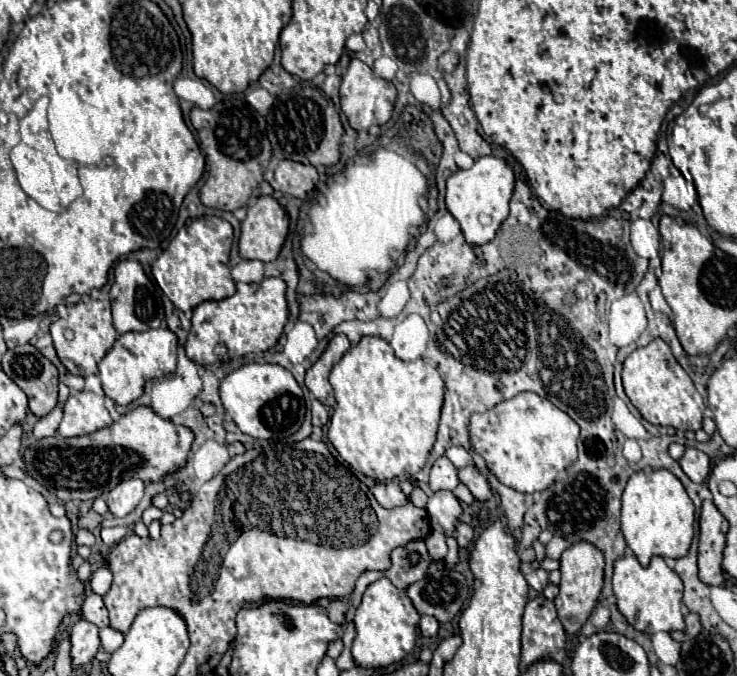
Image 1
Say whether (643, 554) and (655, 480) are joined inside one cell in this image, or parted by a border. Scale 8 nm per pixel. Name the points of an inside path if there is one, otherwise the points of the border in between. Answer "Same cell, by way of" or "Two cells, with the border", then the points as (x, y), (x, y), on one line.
Same cell, by way of (655, 530)

